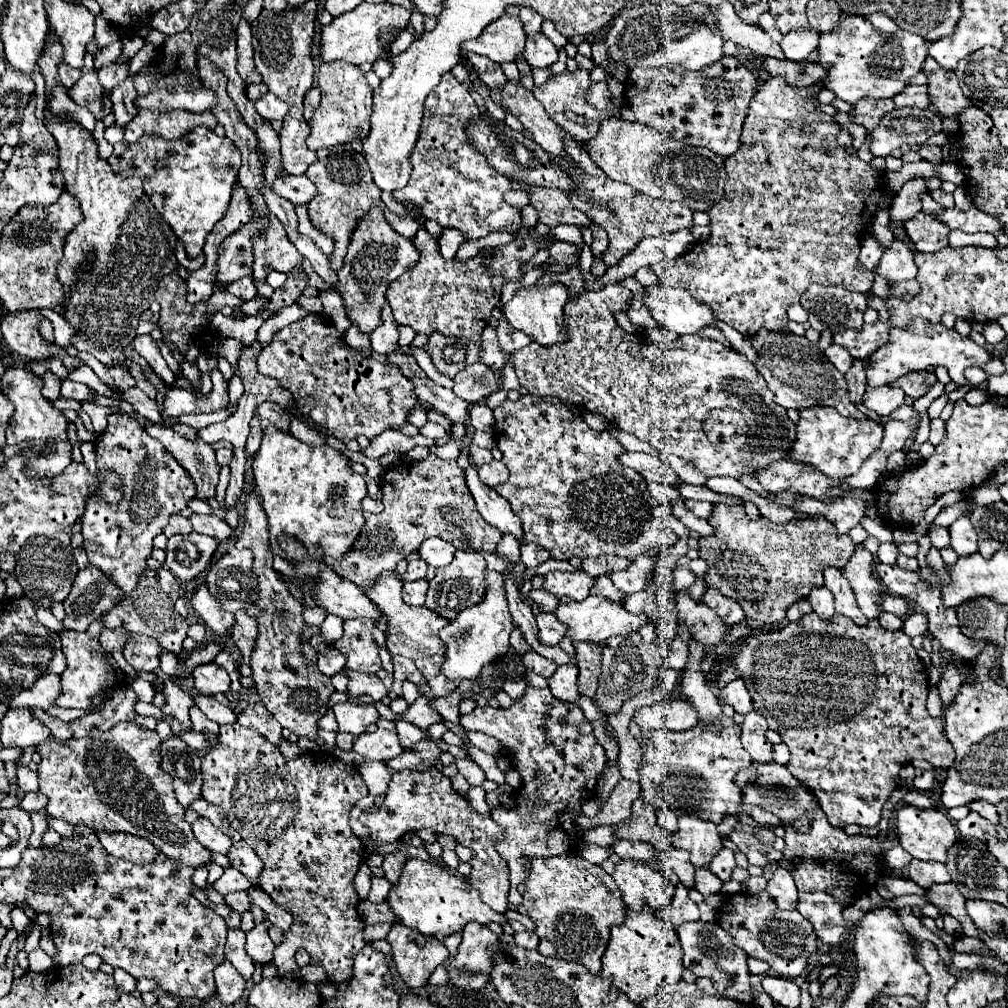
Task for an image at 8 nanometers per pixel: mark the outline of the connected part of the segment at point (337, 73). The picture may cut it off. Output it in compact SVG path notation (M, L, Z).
M323 62L319 66L317 84L321 88L321 104L309 120L311 134L307 138L309 150L333 148L339 144L349 144L355 138L365 138L369 134L371 118L371 86L367 84L359 66L347 62Z

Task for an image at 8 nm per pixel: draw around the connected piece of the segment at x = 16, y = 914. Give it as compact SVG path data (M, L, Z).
M15 908L13 912L11 912L11 918L13 918L13 928L17 930L17 934L23 934L27 928L29 928L29 918L25 916L25 912L21 910L21 908Z

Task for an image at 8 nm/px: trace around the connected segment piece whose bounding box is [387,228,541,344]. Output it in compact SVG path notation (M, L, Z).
M421 228L415 238L415 246L419 248L419 262L407 270L399 280L395 280L387 292L387 302L393 310L393 316L399 326L407 324L417 334L439 332L445 336L469 338L473 342L481 342L481 332L489 324L491 312L499 302L491 288L491 274L503 274L509 278L521 280L521 266L541 248L533 238L515 238L507 246L499 246L495 256L483 264L483 256L475 256L471 260L443 260L439 252L437 238L433 238L425 228Z

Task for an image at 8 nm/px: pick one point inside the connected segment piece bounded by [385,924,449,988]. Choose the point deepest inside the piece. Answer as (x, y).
(416, 956)

